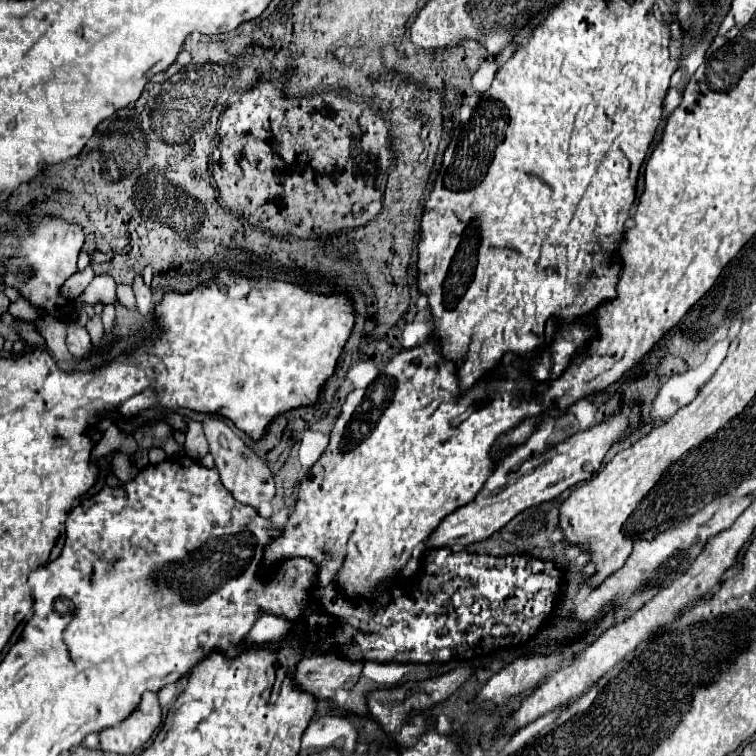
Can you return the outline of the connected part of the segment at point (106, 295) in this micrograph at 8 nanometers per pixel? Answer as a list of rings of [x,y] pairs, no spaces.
[[[109,274],[95,276],[93,282],[85,288],[85,292],[73,300],[73,306],[79,310],[83,304],[95,306],[97,302],[111,306],[117,304],[117,284]]]

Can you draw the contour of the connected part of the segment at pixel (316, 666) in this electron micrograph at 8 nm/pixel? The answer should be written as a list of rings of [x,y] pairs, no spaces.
[[[305,656],[295,668],[295,686],[315,698],[333,698],[339,688],[351,690],[359,678],[363,664],[341,658]]]

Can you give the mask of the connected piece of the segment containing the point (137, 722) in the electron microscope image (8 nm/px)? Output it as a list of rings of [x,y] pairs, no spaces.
[[[145,692],[139,706],[117,726],[99,732],[101,750],[115,754],[131,754],[141,748],[161,722],[161,706],[155,692]]]

